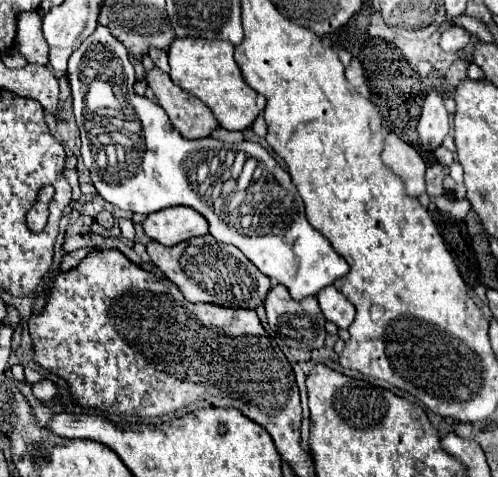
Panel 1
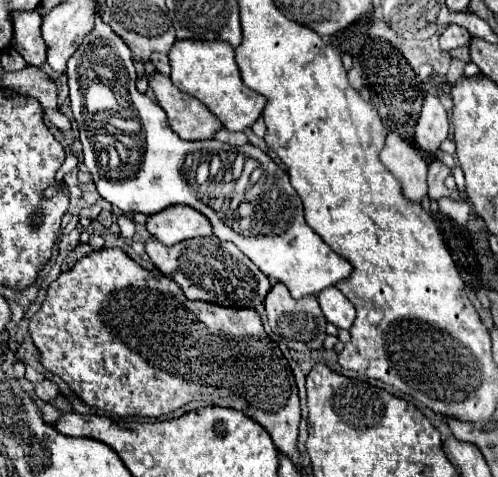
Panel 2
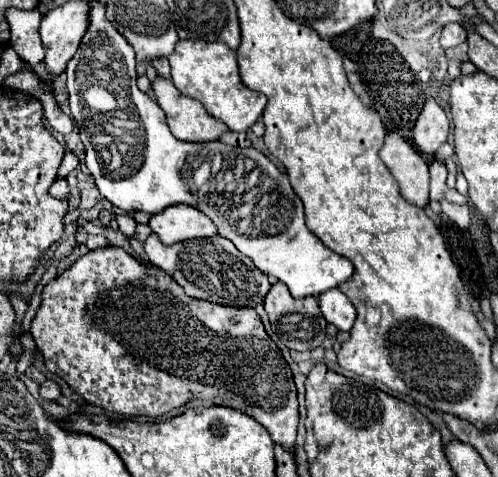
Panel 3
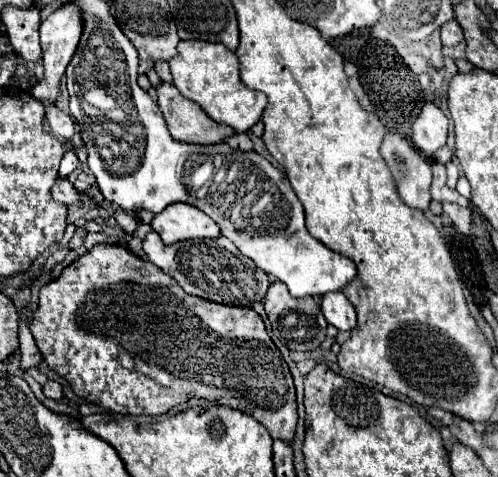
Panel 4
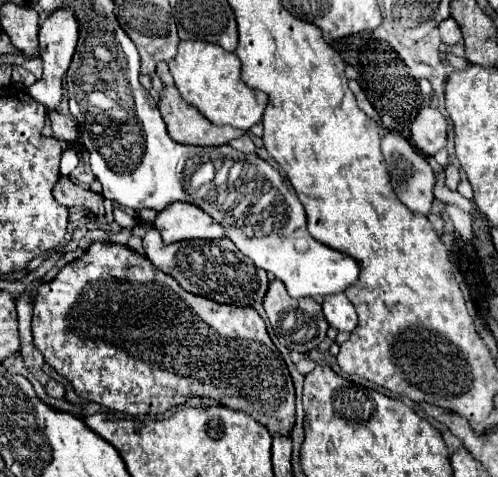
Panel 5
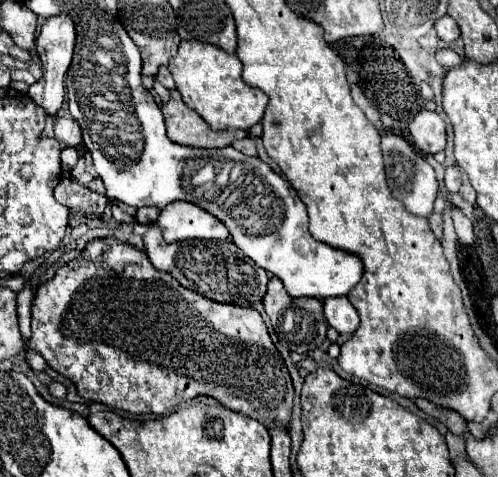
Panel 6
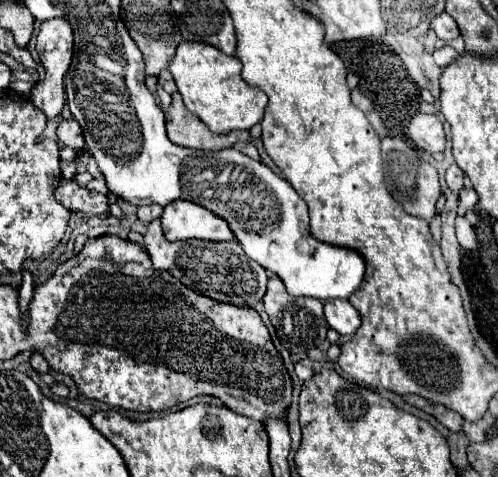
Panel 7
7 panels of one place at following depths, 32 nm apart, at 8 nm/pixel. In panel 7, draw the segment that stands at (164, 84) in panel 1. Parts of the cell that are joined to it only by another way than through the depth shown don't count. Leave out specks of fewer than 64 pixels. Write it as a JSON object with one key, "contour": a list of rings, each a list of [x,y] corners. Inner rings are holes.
{"contour":[[[178,92],[172,94],[172,104],[164,116],[166,116],[168,138],[178,146],[200,148],[200,150],[222,150],[234,146],[236,140],[250,138],[246,130],[232,130],[228,134],[210,132],[208,126],[184,106],[182,96]]]}

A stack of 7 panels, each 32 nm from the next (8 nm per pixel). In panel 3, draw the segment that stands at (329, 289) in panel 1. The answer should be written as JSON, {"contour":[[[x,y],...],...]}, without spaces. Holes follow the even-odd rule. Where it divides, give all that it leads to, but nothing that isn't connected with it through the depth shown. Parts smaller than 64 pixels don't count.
{"contour":[[[326,290],[318,296],[320,300],[320,308],[322,314],[326,318],[326,322],[334,324],[338,330],[350,330],[354,320],[356,320],[356,310],[352,306],[352,302],[338,290]]]}

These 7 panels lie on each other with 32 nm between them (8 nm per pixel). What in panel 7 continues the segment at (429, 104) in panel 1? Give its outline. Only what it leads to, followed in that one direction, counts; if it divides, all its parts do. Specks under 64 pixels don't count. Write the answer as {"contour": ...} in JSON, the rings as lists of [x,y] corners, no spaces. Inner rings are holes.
{"contour":[[[416,114],[408,126],[408,136],[418,150],[442,152],[446,144],[442,120],[436,114]]]}

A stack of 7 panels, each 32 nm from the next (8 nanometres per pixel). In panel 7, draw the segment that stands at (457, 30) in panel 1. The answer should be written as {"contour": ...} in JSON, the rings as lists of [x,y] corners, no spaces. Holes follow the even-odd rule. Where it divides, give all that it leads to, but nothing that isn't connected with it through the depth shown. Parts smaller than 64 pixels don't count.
{"contour":[[[440,14],[440,16],[436,16],[436,20],[432,20],[430,26],[432,26],[432,30],[438,34],[438,38],[444,40],[444,42],[450,42],[450,40],[454,40],[454,38],[460,36],[460,32],[458,32],[458,24],[456,24],[454,18],[448,16],[448,14]]]}

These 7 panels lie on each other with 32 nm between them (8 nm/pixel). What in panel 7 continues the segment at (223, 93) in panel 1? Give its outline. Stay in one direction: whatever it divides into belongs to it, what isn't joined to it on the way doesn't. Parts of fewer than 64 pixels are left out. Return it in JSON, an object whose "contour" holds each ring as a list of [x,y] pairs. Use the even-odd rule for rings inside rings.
{"contour":[[[186,42],[178,44],[176,56],[170,60],[170,72],[178,86],[178,92],[184,98],[184,104],[190,112],[200,116],[212,132],[228,130],[250,130],[264,116],[268,96],[248,86],[240,76],[242,64],[236,56],[228,56],[218,48],[204,42]]]}

